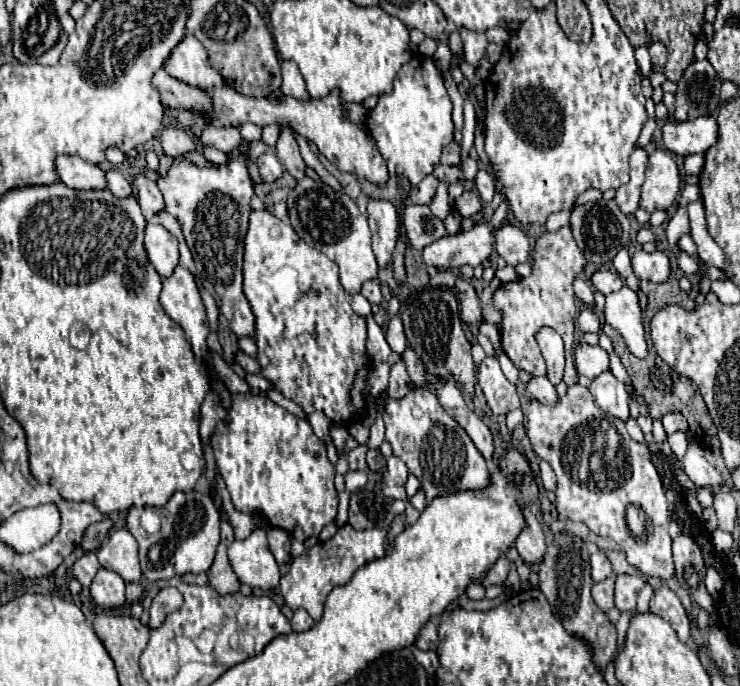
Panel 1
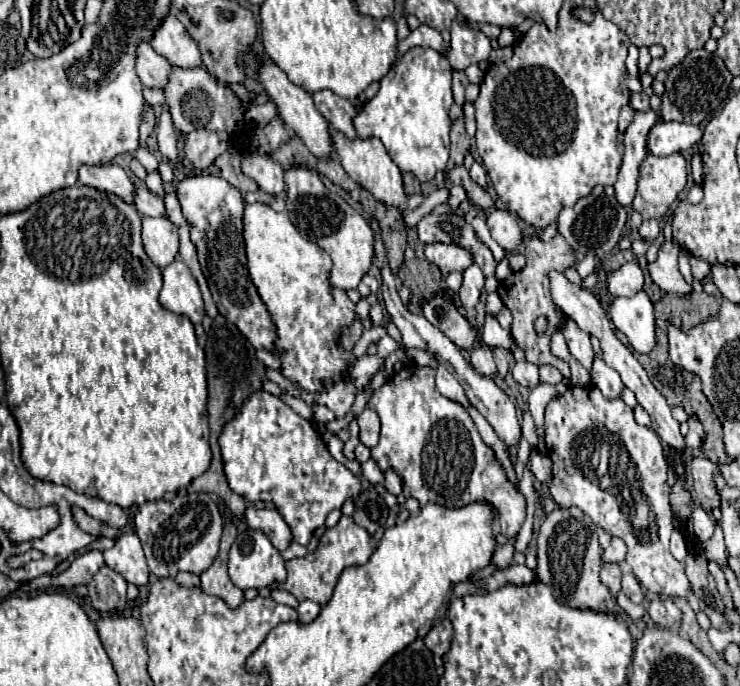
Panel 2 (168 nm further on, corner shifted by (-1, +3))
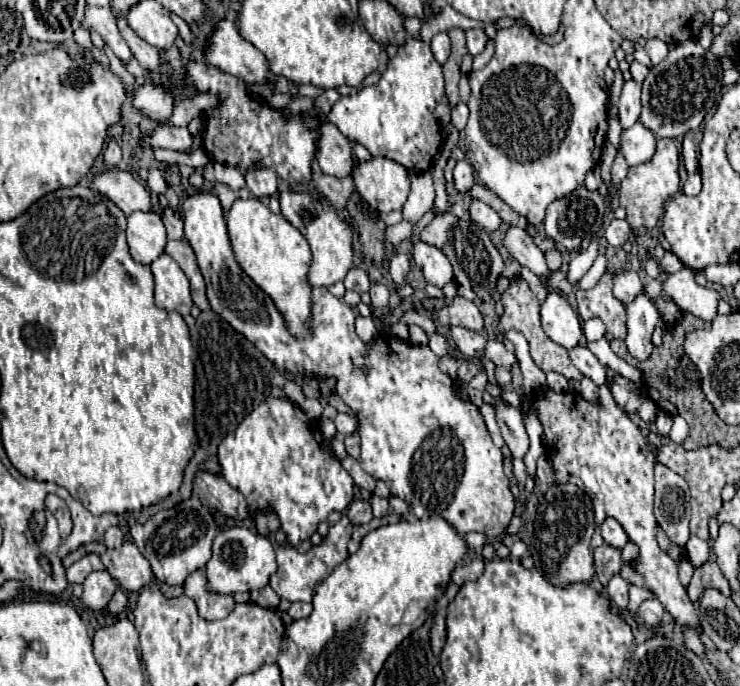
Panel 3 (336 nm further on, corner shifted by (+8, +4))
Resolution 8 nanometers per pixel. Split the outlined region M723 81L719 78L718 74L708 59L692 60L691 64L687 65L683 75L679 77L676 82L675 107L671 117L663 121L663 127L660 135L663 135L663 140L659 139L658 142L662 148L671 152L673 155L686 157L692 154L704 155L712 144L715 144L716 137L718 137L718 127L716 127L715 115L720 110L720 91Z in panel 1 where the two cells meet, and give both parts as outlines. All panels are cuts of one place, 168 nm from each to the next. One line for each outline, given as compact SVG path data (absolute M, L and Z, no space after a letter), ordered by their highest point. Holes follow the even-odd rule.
M708 59L692 60L687 65L683 75L676 82L675 107L671 114L674 121L683 122L686 120L696 120L701 116L715 116L720 110L720 91L723 81Z
M701 116L696 120L683 122L674 121L670 117L663 121L660 135L663 135L663 140L658 140L660 146L673 155L704 155L718 137L716 117Z

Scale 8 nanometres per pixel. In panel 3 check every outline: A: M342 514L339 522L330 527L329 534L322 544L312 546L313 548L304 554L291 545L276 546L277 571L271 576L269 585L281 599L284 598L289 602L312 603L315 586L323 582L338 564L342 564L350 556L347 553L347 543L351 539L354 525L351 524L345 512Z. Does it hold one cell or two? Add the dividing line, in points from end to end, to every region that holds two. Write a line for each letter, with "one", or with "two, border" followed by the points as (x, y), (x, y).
A: one

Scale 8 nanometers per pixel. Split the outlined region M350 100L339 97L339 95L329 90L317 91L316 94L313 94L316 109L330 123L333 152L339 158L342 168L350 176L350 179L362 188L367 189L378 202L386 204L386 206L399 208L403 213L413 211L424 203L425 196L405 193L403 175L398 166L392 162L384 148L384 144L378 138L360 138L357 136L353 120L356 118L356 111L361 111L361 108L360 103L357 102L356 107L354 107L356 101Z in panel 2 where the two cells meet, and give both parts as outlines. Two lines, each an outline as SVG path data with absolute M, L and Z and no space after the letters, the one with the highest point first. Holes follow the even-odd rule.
M329 90L317 91L313 94L313 102L320 112L320 115L330 123L331 128L344 133L346 137L355 139L357 133L355 131L353 120L356 118L356 111L361 111L360 103L355 100L339 97L336 93Z
M330 128L330 133L333 152L339 158L344 171L356 184L367 189L374 196L375 200L386 204L386 206L399 208L403 213L411 212L424 203L424 195L408 195L405 193L403 175L398 166L392 162L384 148L384 144L378 138L360 138L356 136L355 139L350 139L344 133L336 131L334 128Z

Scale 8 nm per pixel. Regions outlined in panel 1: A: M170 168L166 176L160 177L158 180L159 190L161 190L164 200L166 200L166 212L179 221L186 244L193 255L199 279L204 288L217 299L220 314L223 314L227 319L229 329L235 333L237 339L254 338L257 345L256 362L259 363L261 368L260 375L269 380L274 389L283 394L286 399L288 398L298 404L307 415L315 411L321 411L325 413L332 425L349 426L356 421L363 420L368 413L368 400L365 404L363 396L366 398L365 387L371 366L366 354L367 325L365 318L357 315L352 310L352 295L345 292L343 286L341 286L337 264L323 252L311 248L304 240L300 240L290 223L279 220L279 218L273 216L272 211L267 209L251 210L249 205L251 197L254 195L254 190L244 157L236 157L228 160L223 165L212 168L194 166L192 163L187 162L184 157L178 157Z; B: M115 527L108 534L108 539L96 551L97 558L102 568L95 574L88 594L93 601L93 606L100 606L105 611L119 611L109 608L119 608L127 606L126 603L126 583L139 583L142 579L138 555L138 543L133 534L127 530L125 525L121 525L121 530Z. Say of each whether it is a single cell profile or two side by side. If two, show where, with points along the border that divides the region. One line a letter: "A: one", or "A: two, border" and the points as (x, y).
A: two, border (252, 210), (248, 215), (243, 239), (241, 271), (243, 293), (254, 316), (254, 337)
B: two, border (102, 567), (115, 571), (126, 582)

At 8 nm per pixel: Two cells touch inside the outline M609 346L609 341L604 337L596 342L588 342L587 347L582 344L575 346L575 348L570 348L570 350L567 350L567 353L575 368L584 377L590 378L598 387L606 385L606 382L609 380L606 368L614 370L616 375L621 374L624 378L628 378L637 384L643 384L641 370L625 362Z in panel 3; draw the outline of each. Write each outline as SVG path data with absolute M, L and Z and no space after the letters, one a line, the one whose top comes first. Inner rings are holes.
M601 338L596 342L588 342L587 347L593 355L599 359L599 362L603 363L606 368L610 368L610 370L614 370L616 375L624 376L624 378L628 378L637 384L643 384L643 374L639 368L632 366L625 362L621 356L617 356L613 350L609 347L609 341L607 339Z
M584 344L575 346L567 350L571 363L575 365L575 368L583 374L584 377L590 378L595 385L601 387L606 385L609 377L606 373L606 366L599 362L599 359L593 355L593 352L586 348Z

